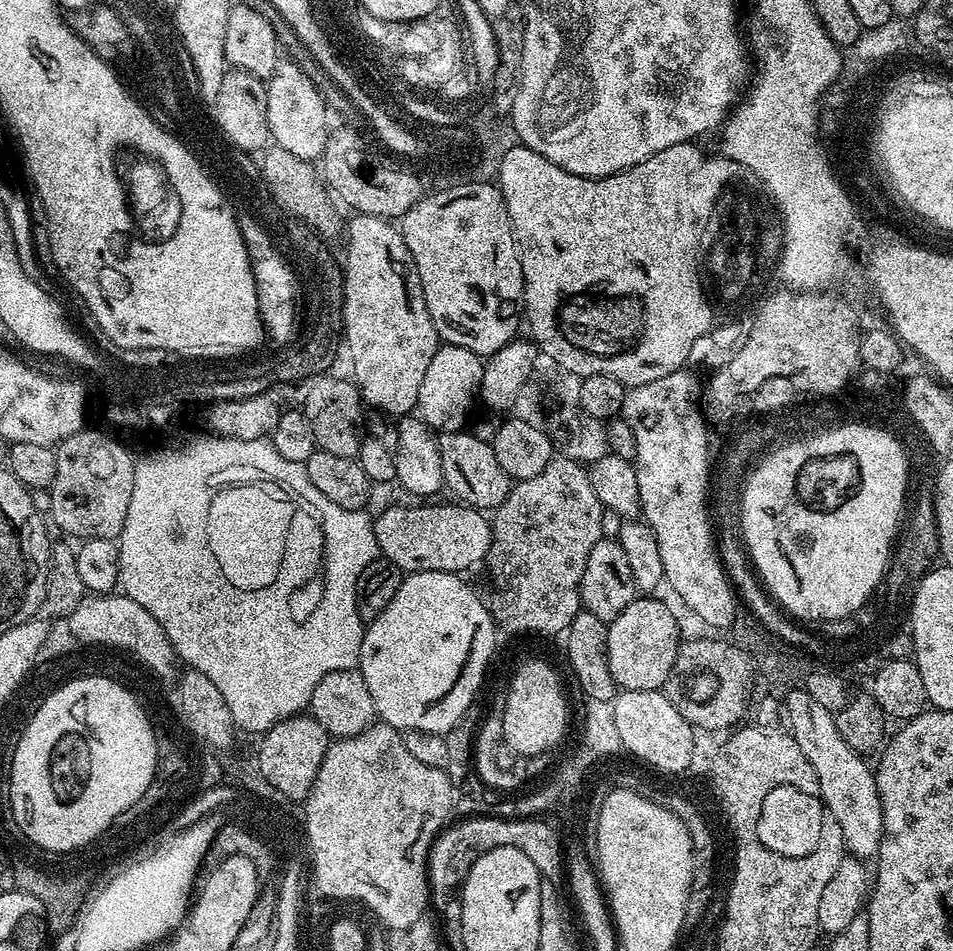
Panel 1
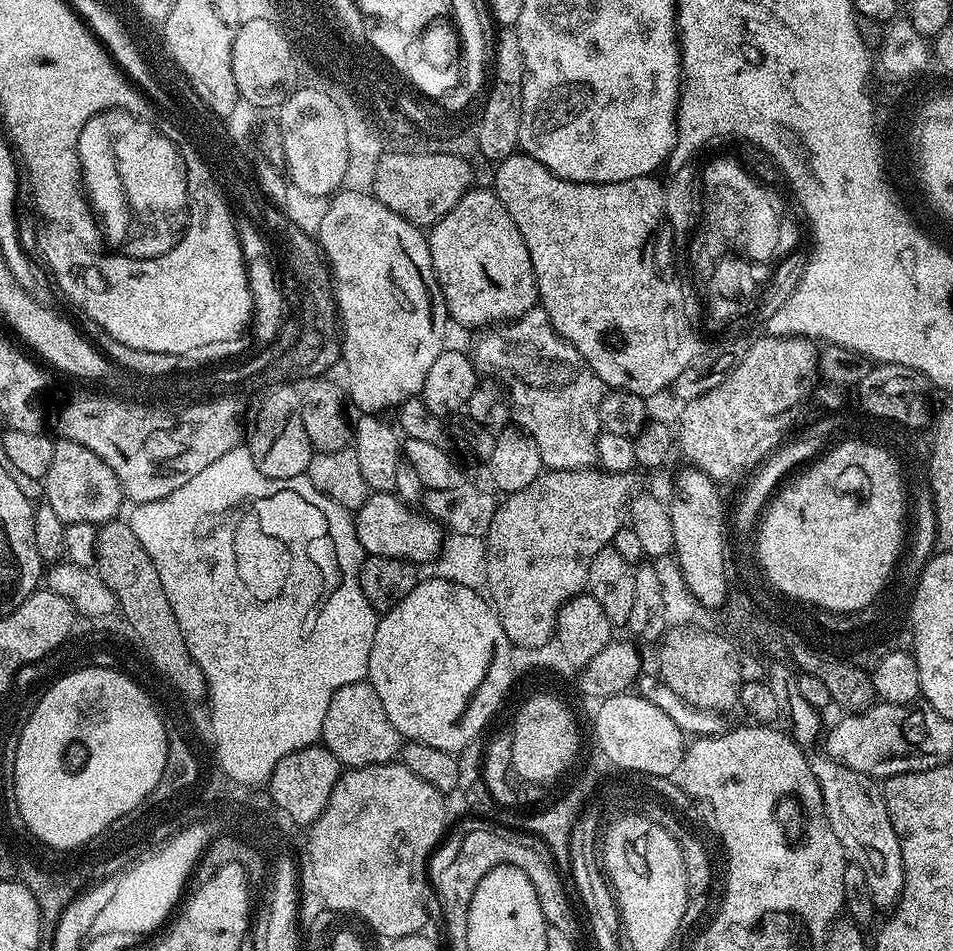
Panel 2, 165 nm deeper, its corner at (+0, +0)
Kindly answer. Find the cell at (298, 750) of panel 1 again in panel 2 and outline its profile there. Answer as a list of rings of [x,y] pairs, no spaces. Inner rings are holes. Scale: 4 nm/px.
[[[313,746],[297,752],[286,754],[278,766],[274,766],[274,776],[271,779],[270,791],[273,795],[272,804],[279,807],[290,816],[294,822],[311,826],[326,810],[326,802],[330,802],[330,794],[338,782],[342,765],[329,748]]]

